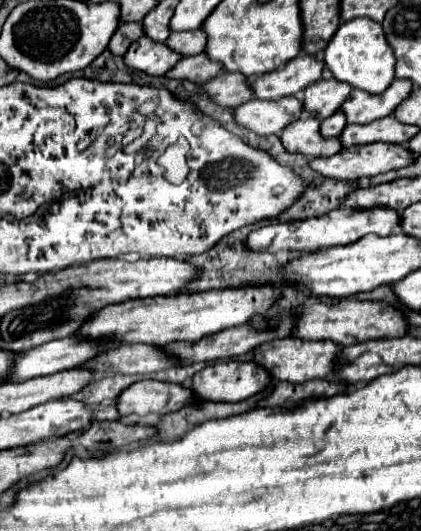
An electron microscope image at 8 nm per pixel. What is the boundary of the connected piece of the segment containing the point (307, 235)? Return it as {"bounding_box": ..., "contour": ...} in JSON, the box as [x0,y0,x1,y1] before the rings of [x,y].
{"bounding_box":[247,207,399,253],"contour":[[[343,207],[343,209],[335,209],[331,213],[325,213],[321,217],[261,227],[247,237],[247,247],[255,249],[255,251],[271,251],[271,253],[277,253],[277,251],[321,251],[321,249],[329,249],[329,247],[337,247],[337,245],[351,245],[351,243],[359,241],[361,237],[365,237],[367,233],[387,237],[397,227],[399,227],[399,213],[395,209]]]}

